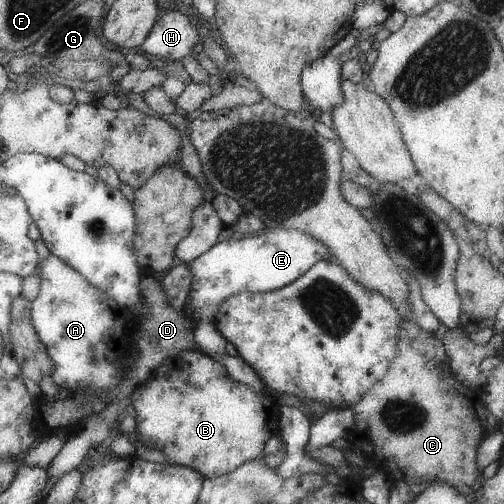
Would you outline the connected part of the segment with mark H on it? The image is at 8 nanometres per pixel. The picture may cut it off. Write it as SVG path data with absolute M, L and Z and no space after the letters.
M173 8L166 10L161 18L156 19L140 48L145 56L181 61L194 48L198 48L200 42L189 16Z

